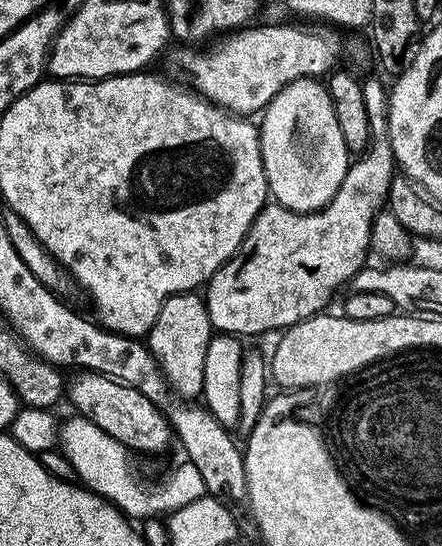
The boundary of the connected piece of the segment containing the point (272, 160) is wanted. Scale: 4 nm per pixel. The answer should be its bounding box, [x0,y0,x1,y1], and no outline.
[258,78,350,211]

